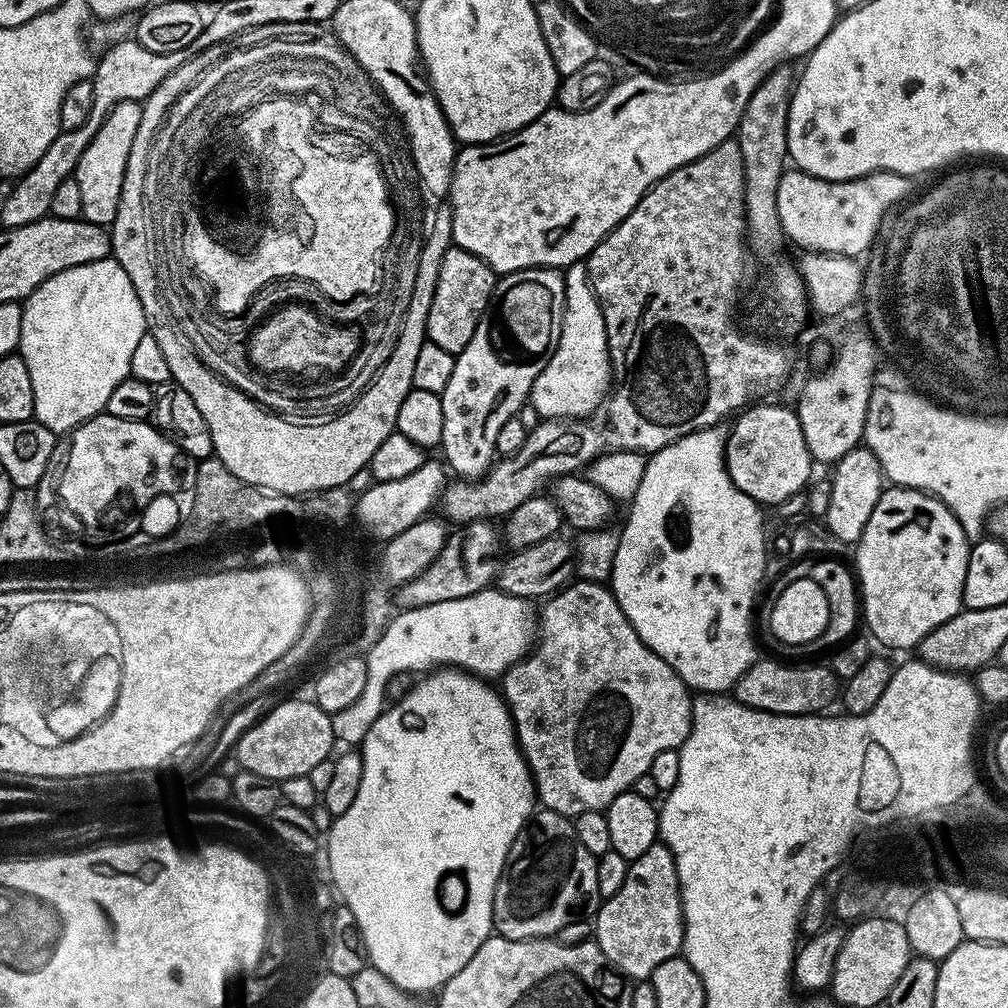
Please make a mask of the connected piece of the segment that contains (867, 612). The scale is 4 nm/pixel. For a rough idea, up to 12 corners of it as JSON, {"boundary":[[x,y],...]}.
{"boundary":[[883,489],[855,545],[867,631],[915,649],[962,611],[969,533]]}

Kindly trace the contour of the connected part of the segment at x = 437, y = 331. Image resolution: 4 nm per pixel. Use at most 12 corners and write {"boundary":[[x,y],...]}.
{"boundary":[[450,246],[427,318],[427,341],[464,350],[497,273]]}

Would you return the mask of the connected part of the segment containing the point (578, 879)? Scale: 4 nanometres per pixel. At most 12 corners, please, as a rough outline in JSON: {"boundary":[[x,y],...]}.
{"boundary":[[540,810],[492,899],[511,940],[555,937],[600,896],[576,825]]}

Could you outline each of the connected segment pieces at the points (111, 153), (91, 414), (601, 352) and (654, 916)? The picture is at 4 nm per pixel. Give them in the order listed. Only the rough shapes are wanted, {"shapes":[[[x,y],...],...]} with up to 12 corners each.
{"shapes":[[[141,101],[110,110],[74,178],[82,217],[111,226]],[[114,258],[23,301],[34,418],[101,415],[146,334]],[[588,265],[564,272],[558,346],[534,378],[540,418],[597,411],[611,384]],[[663,846],[631,861],[603,901],[594,939],[644,982],[681,951],[676,859]]]}

